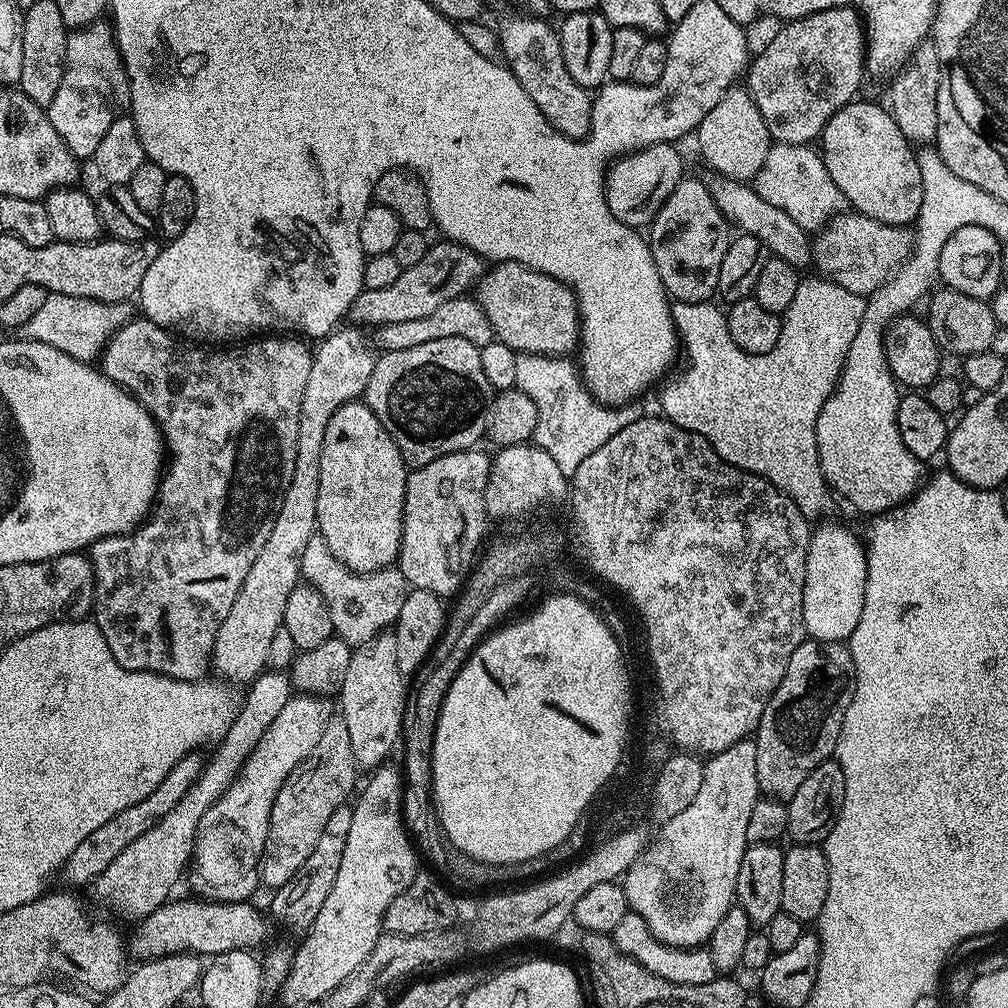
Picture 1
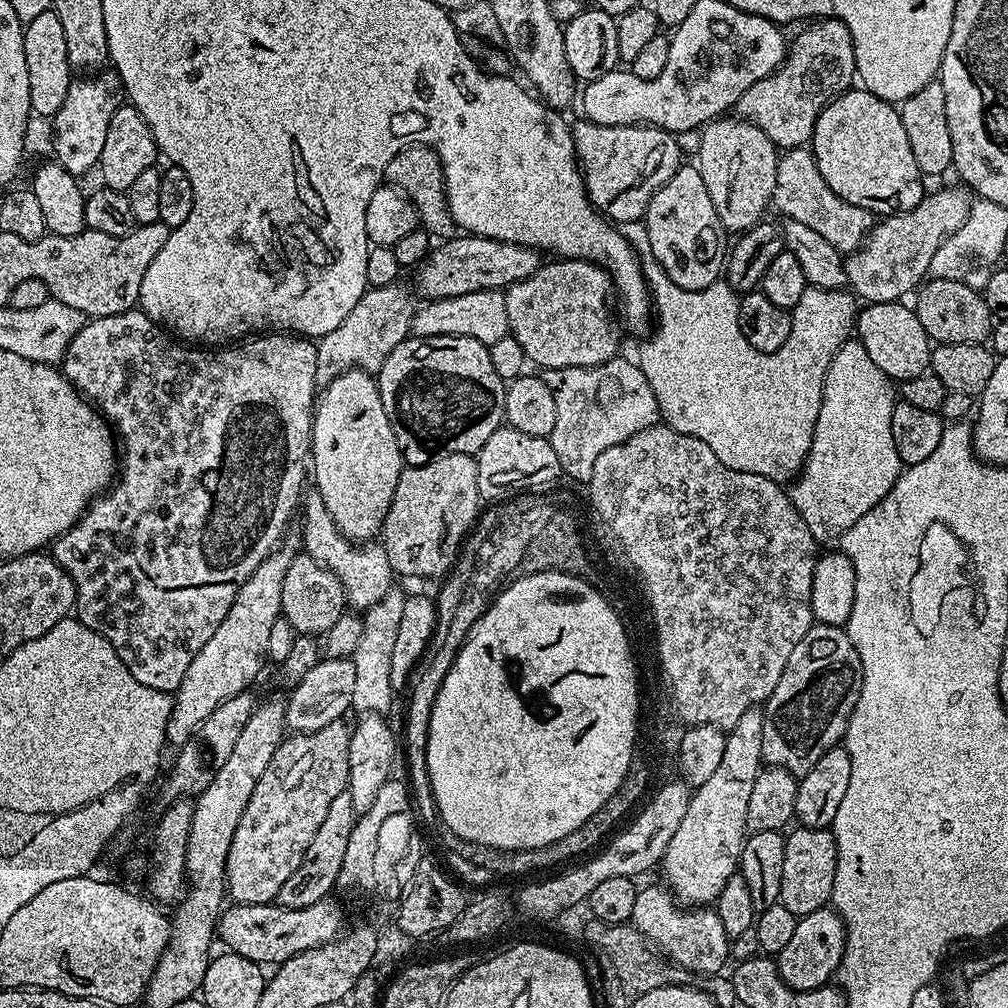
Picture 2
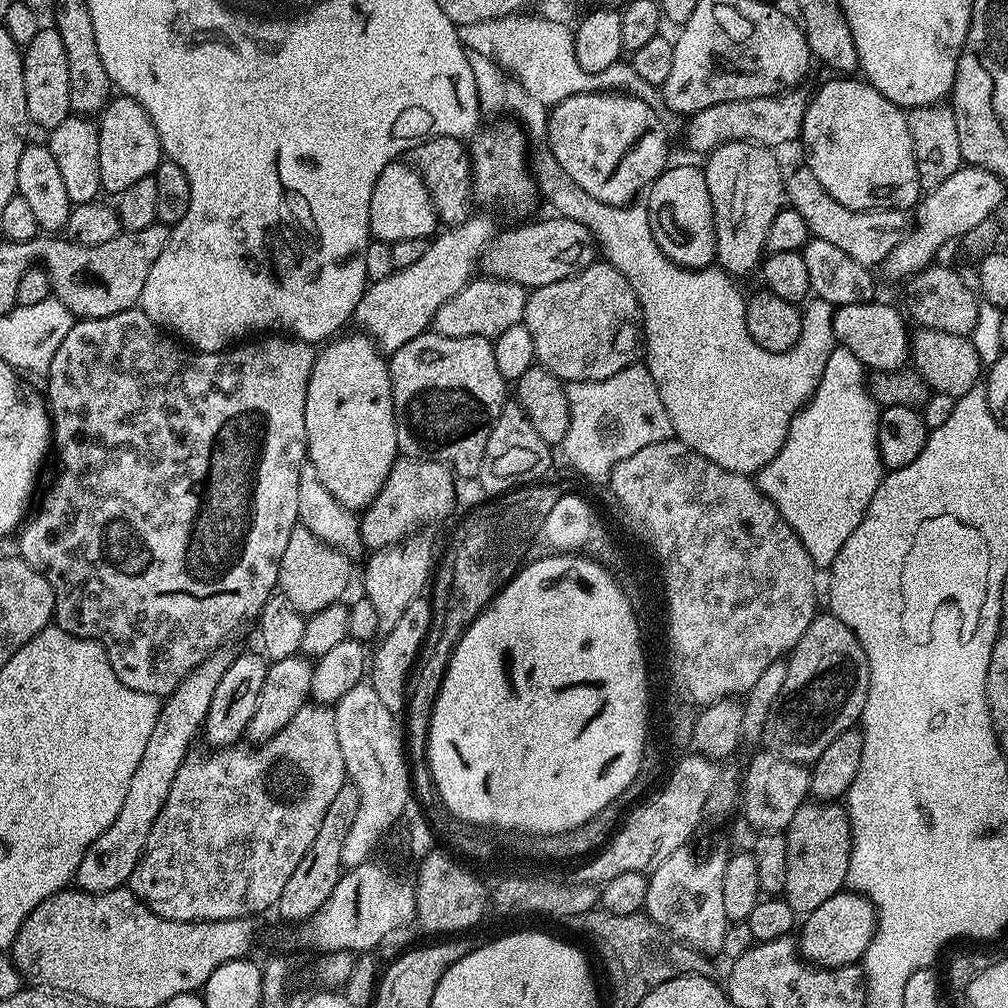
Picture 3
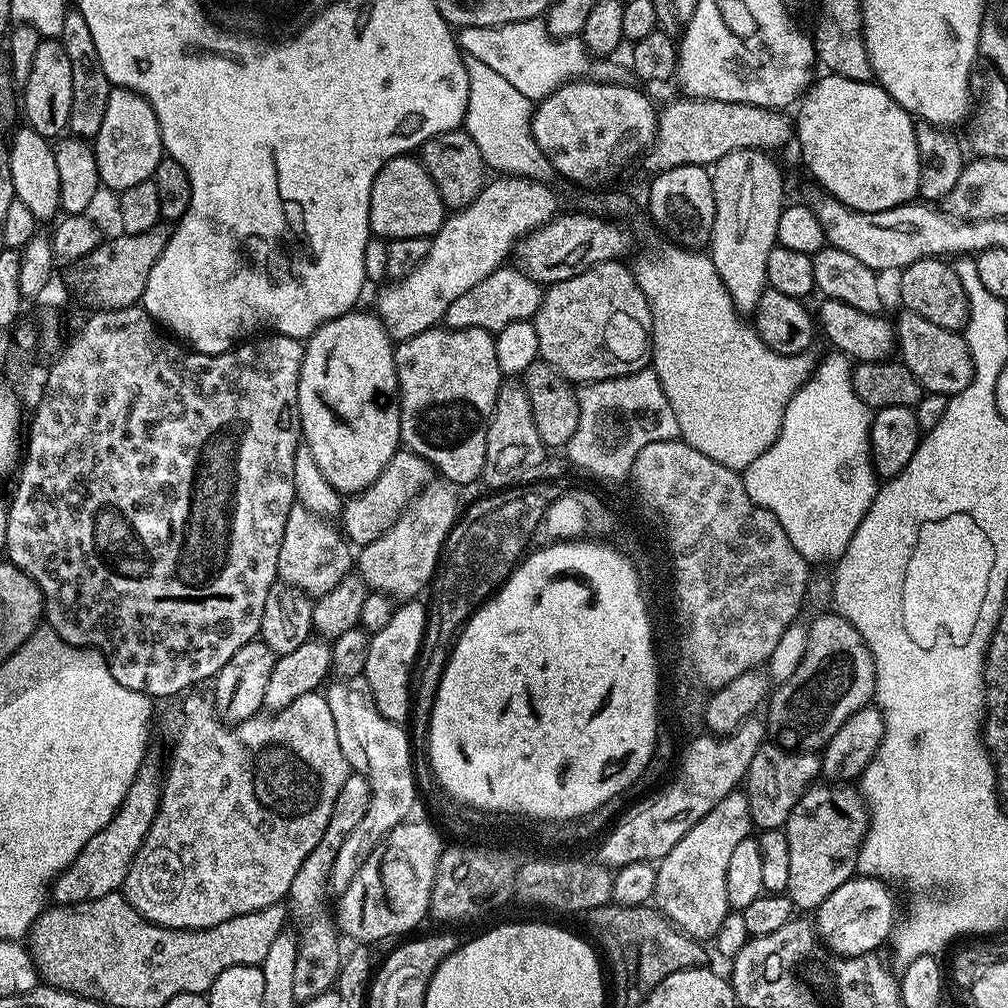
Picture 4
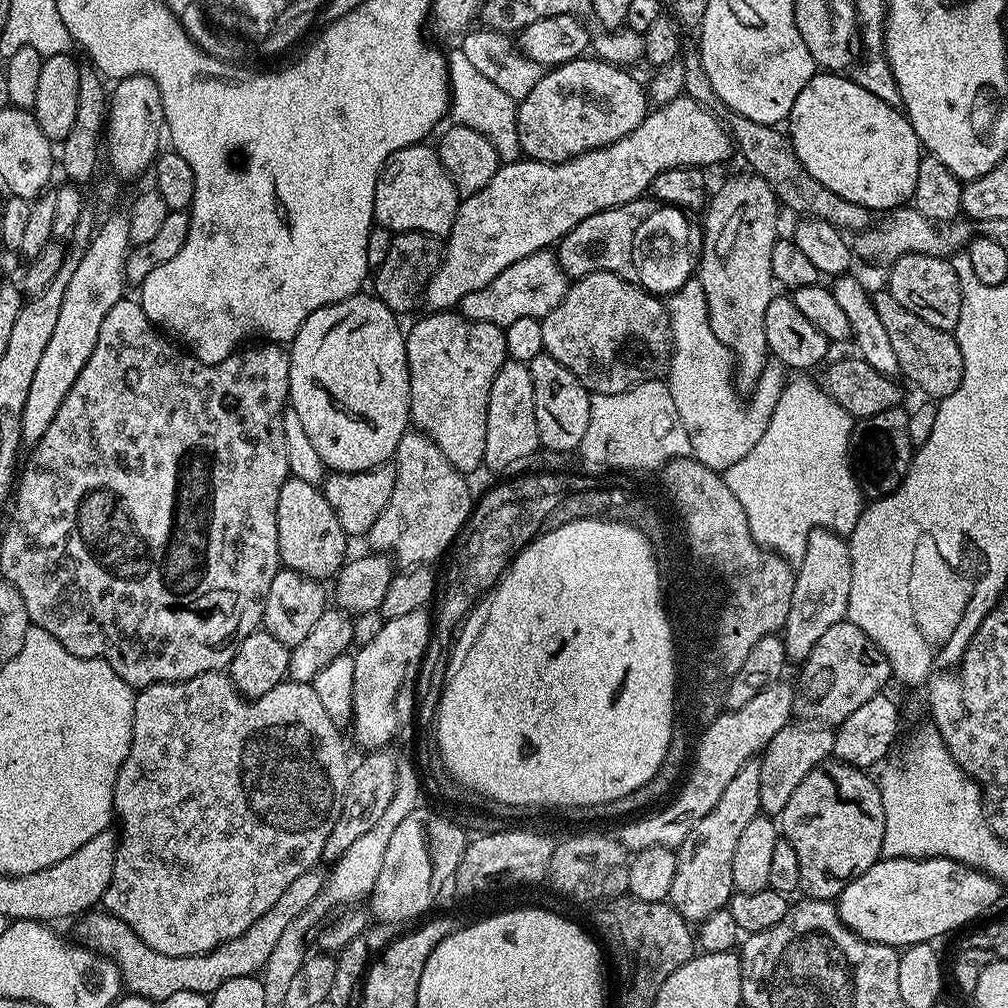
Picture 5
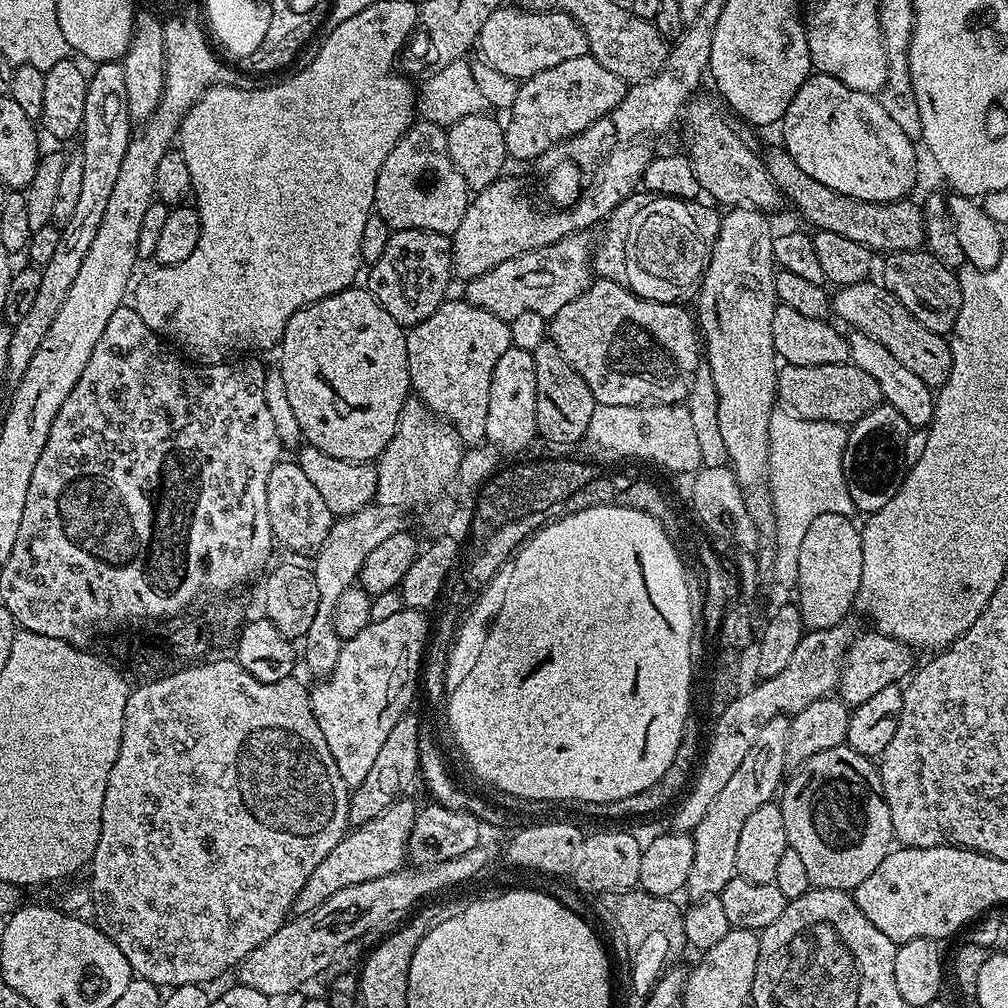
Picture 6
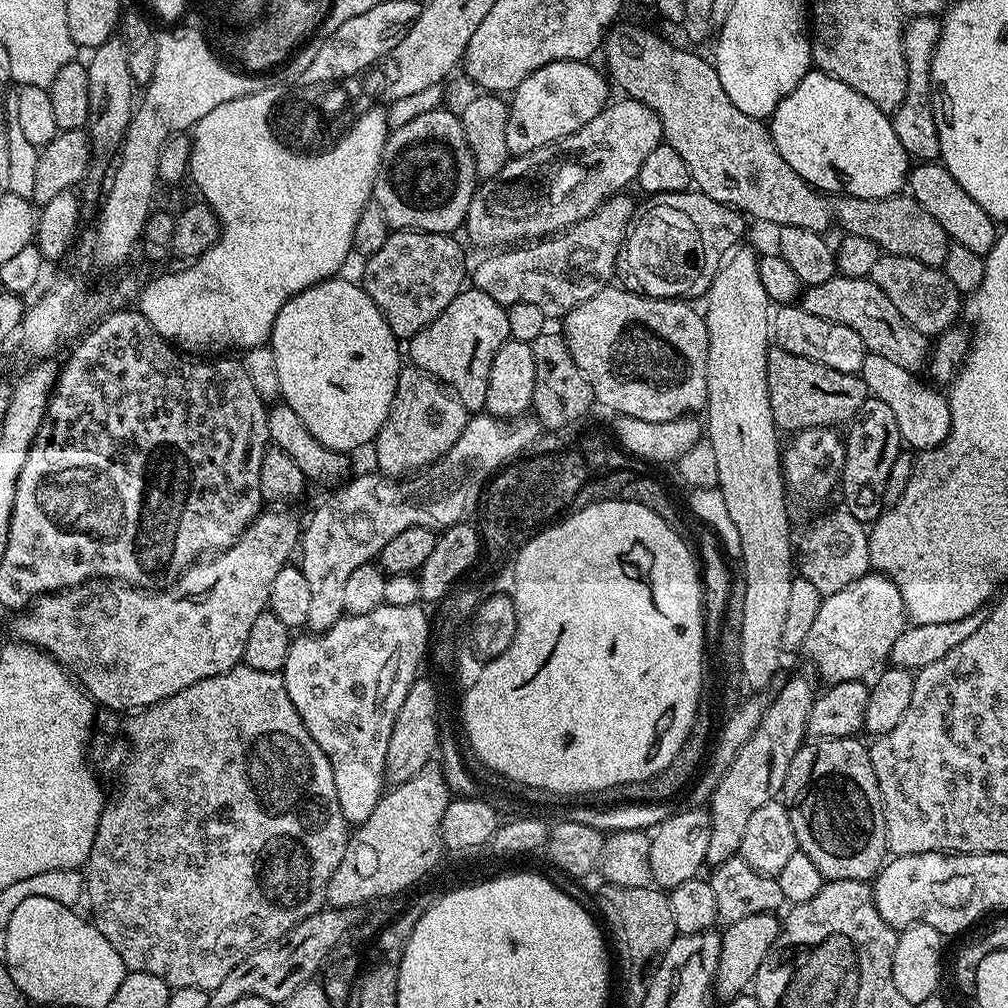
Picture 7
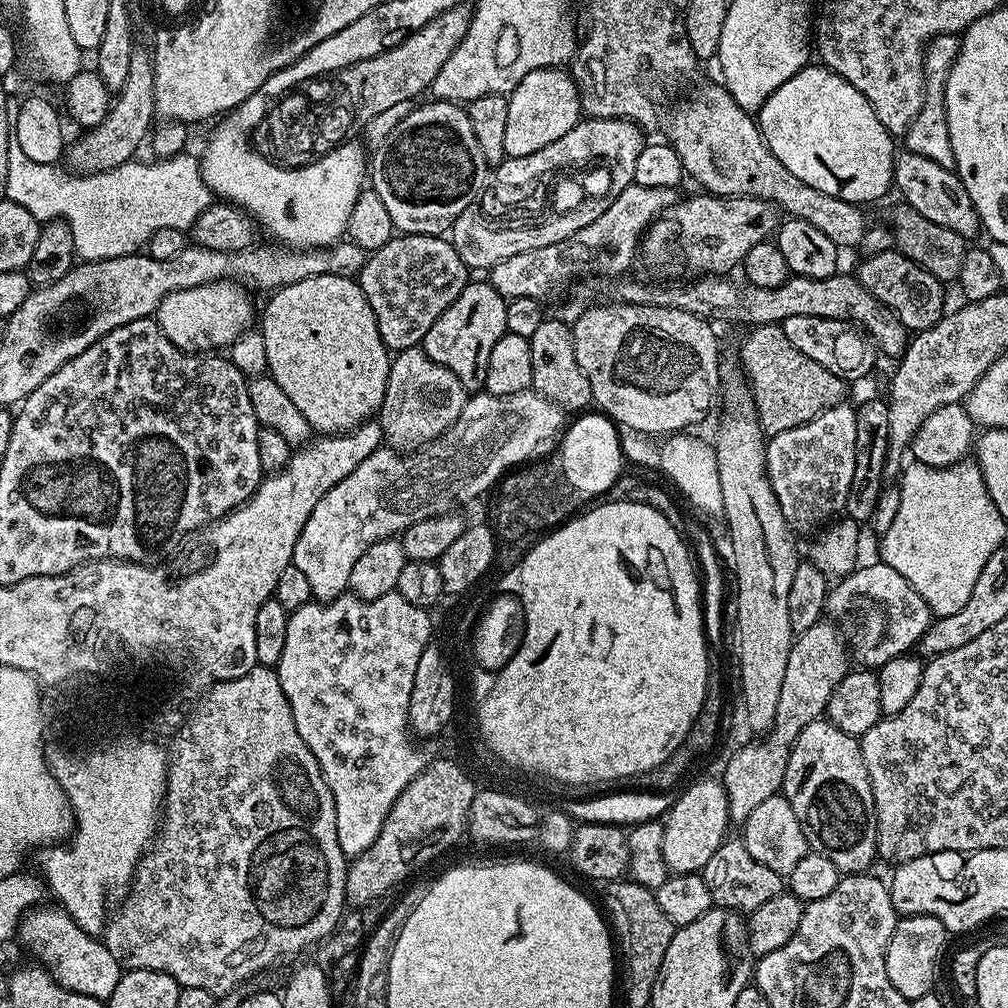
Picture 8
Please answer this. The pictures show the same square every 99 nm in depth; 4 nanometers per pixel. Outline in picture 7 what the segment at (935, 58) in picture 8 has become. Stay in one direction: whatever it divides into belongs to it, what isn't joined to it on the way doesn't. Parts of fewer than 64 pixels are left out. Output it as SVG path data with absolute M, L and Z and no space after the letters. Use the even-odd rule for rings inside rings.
M918 16L904 25L902 50L906 58L906 74L908 85L906 94L895 112L891 113L894 134L898 134L898 142L902 142L902 150L916 162L936 162L940 160L940 143L938 142L938 126L934 118L932 105L932 79L930 66L936 44L940 40L941 21L936 16Z

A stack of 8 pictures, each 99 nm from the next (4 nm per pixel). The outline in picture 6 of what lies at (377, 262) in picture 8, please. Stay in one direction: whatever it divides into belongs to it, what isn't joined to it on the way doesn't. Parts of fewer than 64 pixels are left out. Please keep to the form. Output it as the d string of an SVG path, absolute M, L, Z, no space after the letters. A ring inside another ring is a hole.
M397 228L382 249L378 262L371 264L367 272L366 290L375 298L378 306L382 306L382 310L386 310L386 314L390 314L390 318L394 318L394 322L398 322L401 328L413 328L418 326L418 322L426 322L426 318L430 318L430 314L434 314L434 310L438 310L438 306L449 295L448 283L454 280L451 239L430 230Z

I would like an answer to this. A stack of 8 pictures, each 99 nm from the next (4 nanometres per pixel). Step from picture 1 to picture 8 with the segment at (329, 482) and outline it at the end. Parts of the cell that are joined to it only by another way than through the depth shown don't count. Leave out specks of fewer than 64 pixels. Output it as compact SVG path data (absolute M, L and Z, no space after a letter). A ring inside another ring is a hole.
M315 276L275 289L269 296L272 297L264 308L264 321L258 324L266 338L268 372L294 401L294 406L298 406L313 433L352 432L365 420L373 419L384 406L392 361L388 347L378 334L374 310L370 310L370 302L366 302L359 283L350 276Z

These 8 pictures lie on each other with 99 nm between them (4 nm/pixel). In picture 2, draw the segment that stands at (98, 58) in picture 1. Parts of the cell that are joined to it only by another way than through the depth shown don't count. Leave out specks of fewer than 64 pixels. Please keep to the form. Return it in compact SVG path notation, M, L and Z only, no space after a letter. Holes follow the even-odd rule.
M100 70L73 79L70 90L66 90L66 102L62 102L62 110L58 110L58 114L50 120L53 128L52 148L56 151L55 163L77 178L84 178L91 168L93 171L102 158L106 126L110 126L114 110L118 110L125 100L124 83L114 70Z

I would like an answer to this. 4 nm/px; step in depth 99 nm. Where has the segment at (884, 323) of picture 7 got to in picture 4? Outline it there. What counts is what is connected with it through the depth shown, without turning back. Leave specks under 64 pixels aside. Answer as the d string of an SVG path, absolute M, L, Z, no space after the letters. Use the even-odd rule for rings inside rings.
M907 310L894 320L894 344L898 349L899 359L914 374L925 393L937 392L944 396L957 396L966 386L970 386L974 366L968 343L960 332L951 332L942 326L934 326L922 314Z

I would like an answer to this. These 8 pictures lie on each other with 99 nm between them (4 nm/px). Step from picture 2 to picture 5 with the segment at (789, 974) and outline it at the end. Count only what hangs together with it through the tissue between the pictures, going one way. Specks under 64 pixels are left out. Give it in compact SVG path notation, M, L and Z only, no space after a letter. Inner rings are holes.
M932 856L928 860L911 860L910 858L881 858L877 860L874 866L870 866L870 870L866 870L866 874L862 874L858 878L854 878L846 887L840 891L838 899L835 901L836 912L840 916L840 920L854 934L858 934L861 940L869 940L870 942L878 942L879 944L888 944L897 950L903 950L909 944L927 944L935 941L935 936L944 936L947 932L952 932L955 928L960 928L963 924L968 924L971 920L976 920L996 899L1000 896L1002 885L999 880L993 876L988 876L984 872L980 872L977 868L967 868L965 864L960 864L956 860L947 860L945 856Z

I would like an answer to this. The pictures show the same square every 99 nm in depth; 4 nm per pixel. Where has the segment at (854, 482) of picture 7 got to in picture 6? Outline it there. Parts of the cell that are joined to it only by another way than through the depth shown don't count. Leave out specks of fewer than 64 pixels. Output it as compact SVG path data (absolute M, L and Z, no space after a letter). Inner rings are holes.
M883 402L847 429L848 441L844 447L842 470L846 478L846 490L850 490L850 502L857 513L871 514L882 510L882 506L894 498L906 471L903 451L909 431L906 418L902 418L894 406Z

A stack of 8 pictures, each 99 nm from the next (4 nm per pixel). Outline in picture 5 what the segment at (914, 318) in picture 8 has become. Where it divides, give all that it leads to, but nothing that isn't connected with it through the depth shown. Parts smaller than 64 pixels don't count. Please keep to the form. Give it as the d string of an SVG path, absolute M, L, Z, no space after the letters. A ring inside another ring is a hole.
M906 254L898 258L888 269L886 291L910 310L918 314L922 322L952 332L958 326L958 314L962 314L962 286L951 259L930 254Z

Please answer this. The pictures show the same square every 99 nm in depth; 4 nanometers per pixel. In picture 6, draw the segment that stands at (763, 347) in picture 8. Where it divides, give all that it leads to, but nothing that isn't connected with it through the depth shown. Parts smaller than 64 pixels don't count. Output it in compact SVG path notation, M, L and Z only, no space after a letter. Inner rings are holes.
M845 362L830 366L784 364L776 377L776 394L787 411L806 420L829 420L851 426L883 401L884 395L874 378L857 364Z

